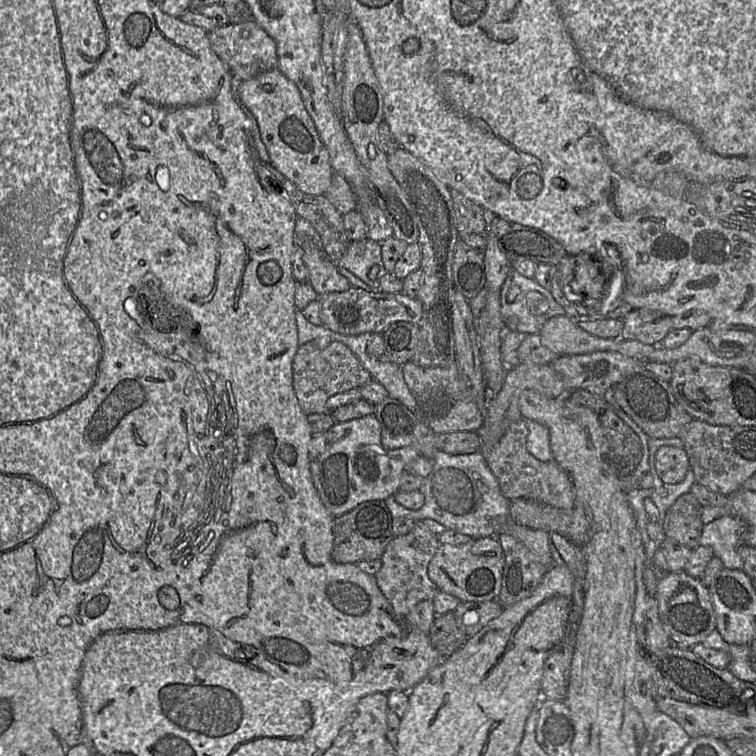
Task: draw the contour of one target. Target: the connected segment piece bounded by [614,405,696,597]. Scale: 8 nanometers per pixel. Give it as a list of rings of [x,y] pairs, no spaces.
[[[614,405],[614,409],[619,418],[621,418],[639,437],[642,445],[642,458],[634,471],[626,477],[622,477],[625,481],[627,489],[627,499],[633,510],[634,517],[636,519],[637,528],[641,534],[642,543],[645,551],[645,563],[643,571],[643,581],[646,588],[646,592],[650,596],[656,594],[659,580],[656,578],[652,570],[652,559],[655,552],[661,548],[666,536],[663,529],[663,522],[667,510],[673,505],[678,497],[683,494],[690,493],[691,487],[695,484],[693,473],[689,470],[684,480],[676,484],[667,484],[660,480],[655,472],[655,469],[650,470],[649,463],[653,464],[654,454],[658,448],[662,446],[673,446],[677,448],[683,448],[683,439],[680,436],[668,439],[657,439],[648,437],[638,425],[617,405]]]

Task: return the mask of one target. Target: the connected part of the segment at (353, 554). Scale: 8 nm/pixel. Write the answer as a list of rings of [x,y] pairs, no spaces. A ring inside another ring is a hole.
[[[384,500],[360,503],[351,511],[334,517],[333,549],[331,558],[335,563],[354,563],[380,559],[394,536],[393,516]]]

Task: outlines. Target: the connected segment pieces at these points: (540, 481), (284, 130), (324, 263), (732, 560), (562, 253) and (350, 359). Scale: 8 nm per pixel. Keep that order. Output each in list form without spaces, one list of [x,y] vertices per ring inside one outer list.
[[[521,419],[509,426],[495,446],[481,442],[479,451],[497,478],[502,494],[509,500],[523,498],[571,510],[575,492],[570,475],[554,461],[542,462],[531,455],[526,449],[527,436],[526,419]]]
[[[273,68],[243,80],[236,96],[255,118],[270,163],[300,191],[324,195],[334,170],[329,152],[320,139],[298,87],[279,69]]]
[[[298,240],[303,249],[303,260],[309,271],[309,280],[319,296],[329,292],[342,292],[351,287],[349,280],[343,276],[338,265],[331,261],[324,250],[310,240]]]
[[[723,516],[704,525],[700,537],[700,546],[708,546],[718,557],[725,569],[743,570],[743,560],[739,554],[739,547],[744,543],[744,533],[746,525],[744,521],[735,516]]]
[[[495,216],[490,222],[489,232],[496,237],[510,258],[557,265],[568,255],[559,241],[543,231]]]
[[[337,340],[324,349],[318,349],[312,341],[300,345],[293,358],[292,368],[294,391],[306,415],[328,412],[326,402],[331,396],[362,387],[371,379],[351,349]]]

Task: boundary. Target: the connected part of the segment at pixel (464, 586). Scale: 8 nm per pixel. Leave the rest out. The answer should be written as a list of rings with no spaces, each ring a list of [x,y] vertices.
[[[495,536],[473,538],[460,545],[440,544],[429,562],[428,576],[439,591],[462,602],[490,601],[499,596],[504,564],[504,553]]]

